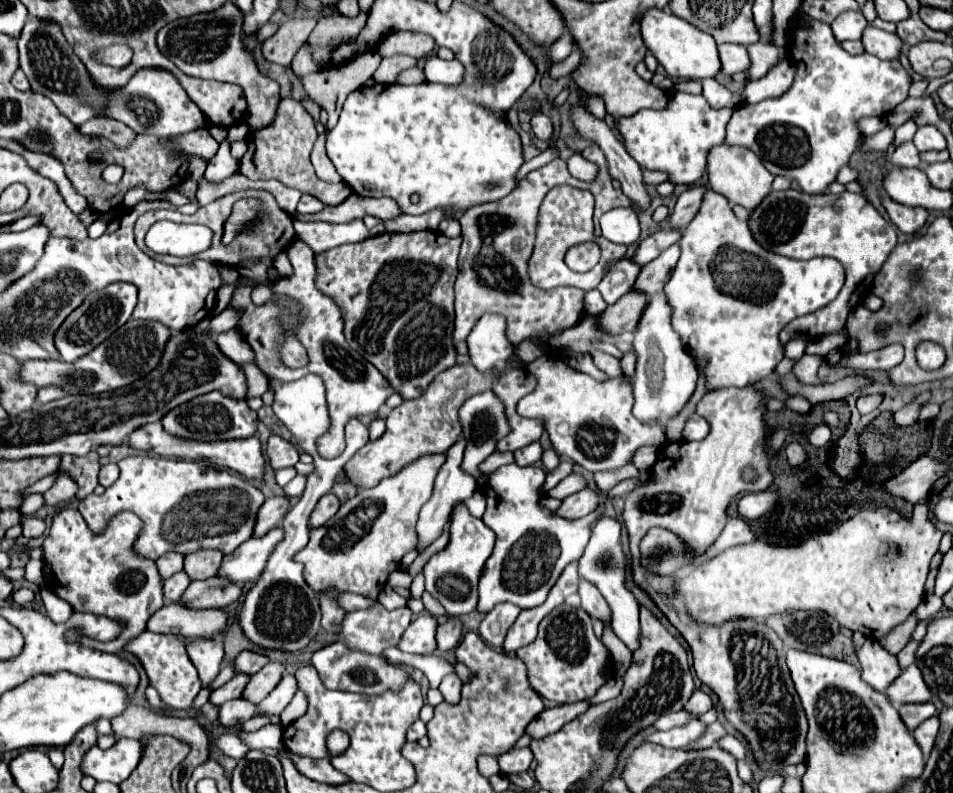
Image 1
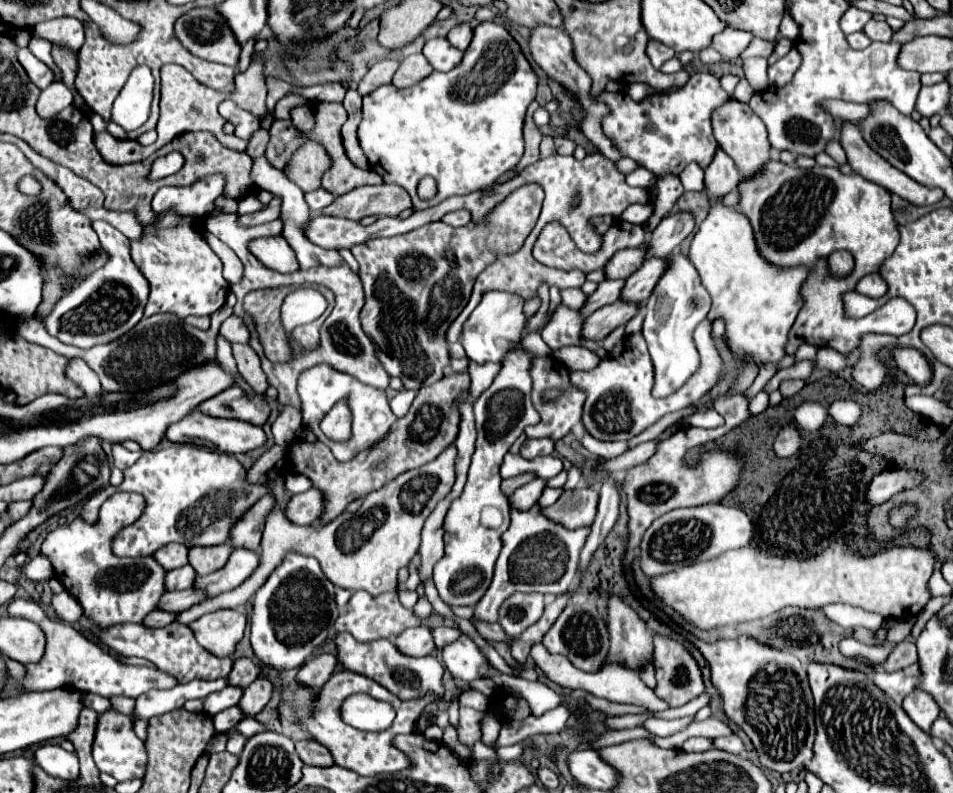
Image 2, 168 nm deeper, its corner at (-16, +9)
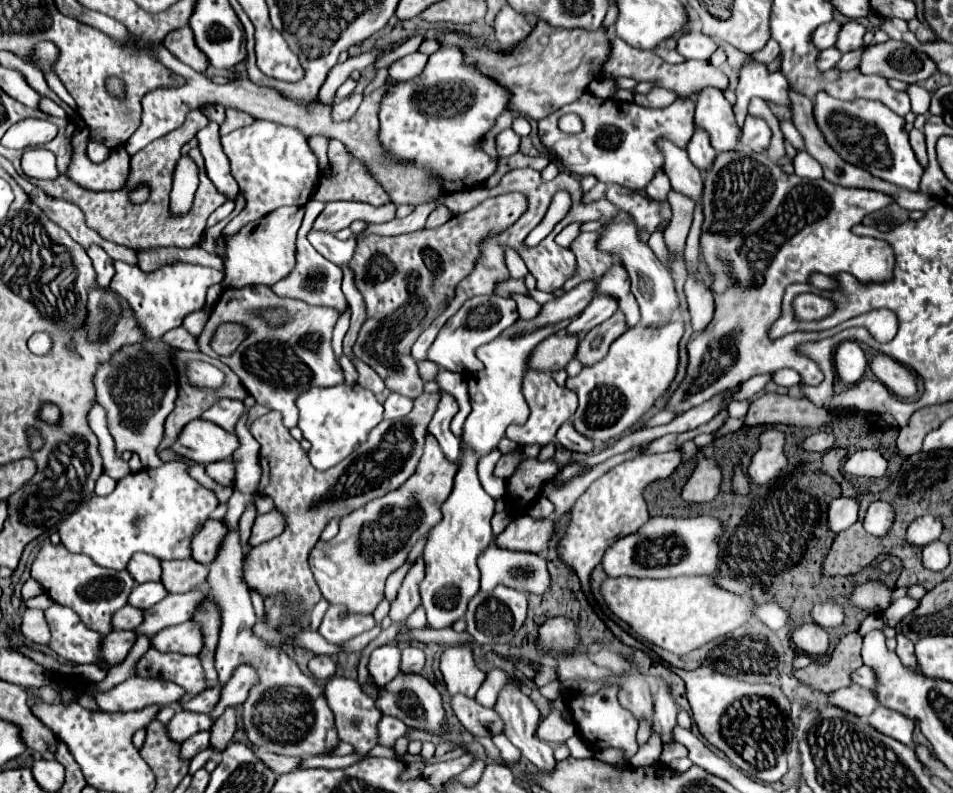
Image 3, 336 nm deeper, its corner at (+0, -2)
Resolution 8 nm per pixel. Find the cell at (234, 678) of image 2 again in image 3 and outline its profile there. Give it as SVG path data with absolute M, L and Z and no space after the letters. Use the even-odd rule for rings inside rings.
M216 683L212 687L208 687L206 691L198 693L196 697L192 697L188 703L184 703L182 709L188 709L188 711L196 711L196 713L212 713L214 707L218 705L220 701L220 691L222 691L222 683Z

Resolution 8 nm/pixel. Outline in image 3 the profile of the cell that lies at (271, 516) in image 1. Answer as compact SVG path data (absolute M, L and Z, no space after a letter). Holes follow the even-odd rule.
M210 519L208 523L204 523L196 539L192 539L192 559L210 565L220 551L224 535L228 535L228 527L222 521Z

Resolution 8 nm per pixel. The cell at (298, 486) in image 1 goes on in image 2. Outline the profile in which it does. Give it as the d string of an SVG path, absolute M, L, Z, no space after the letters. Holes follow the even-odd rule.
M286 474L286 490L290 490L292 494L306 492L308 488L312 488L312 482L306 476L302 476L302 474Z

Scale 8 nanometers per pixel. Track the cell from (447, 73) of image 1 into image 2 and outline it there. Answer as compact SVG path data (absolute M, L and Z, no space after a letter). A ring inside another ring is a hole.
M446 38L428 40L422 48L422 54L426 56L428 64L440 72L448 72L462 60L462 52L458 48L454 48Z

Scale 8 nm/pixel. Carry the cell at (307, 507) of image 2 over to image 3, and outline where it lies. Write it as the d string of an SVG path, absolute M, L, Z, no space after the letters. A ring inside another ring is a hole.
M272 509L266 515L258 515L254 525L252 525L252 537L250 537L250 545L256 547L260 543L266 543L274 537L278 537L286 527L286 515L280 513L278 509Z

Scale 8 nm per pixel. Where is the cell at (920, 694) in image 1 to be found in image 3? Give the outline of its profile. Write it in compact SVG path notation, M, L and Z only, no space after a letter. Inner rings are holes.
M850 685L830 693L830 703L836 707L844 707L844 711L852 711L860 717L868 717L880 705L876 693L860 685Z

